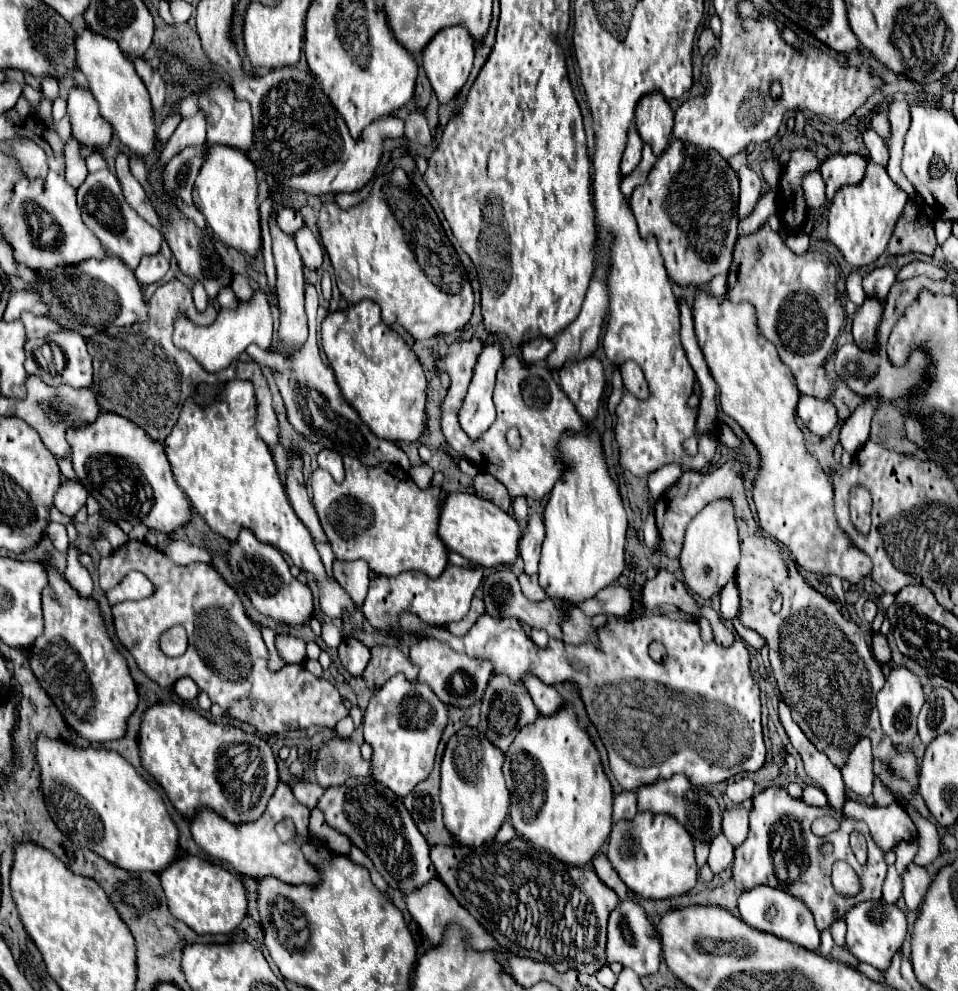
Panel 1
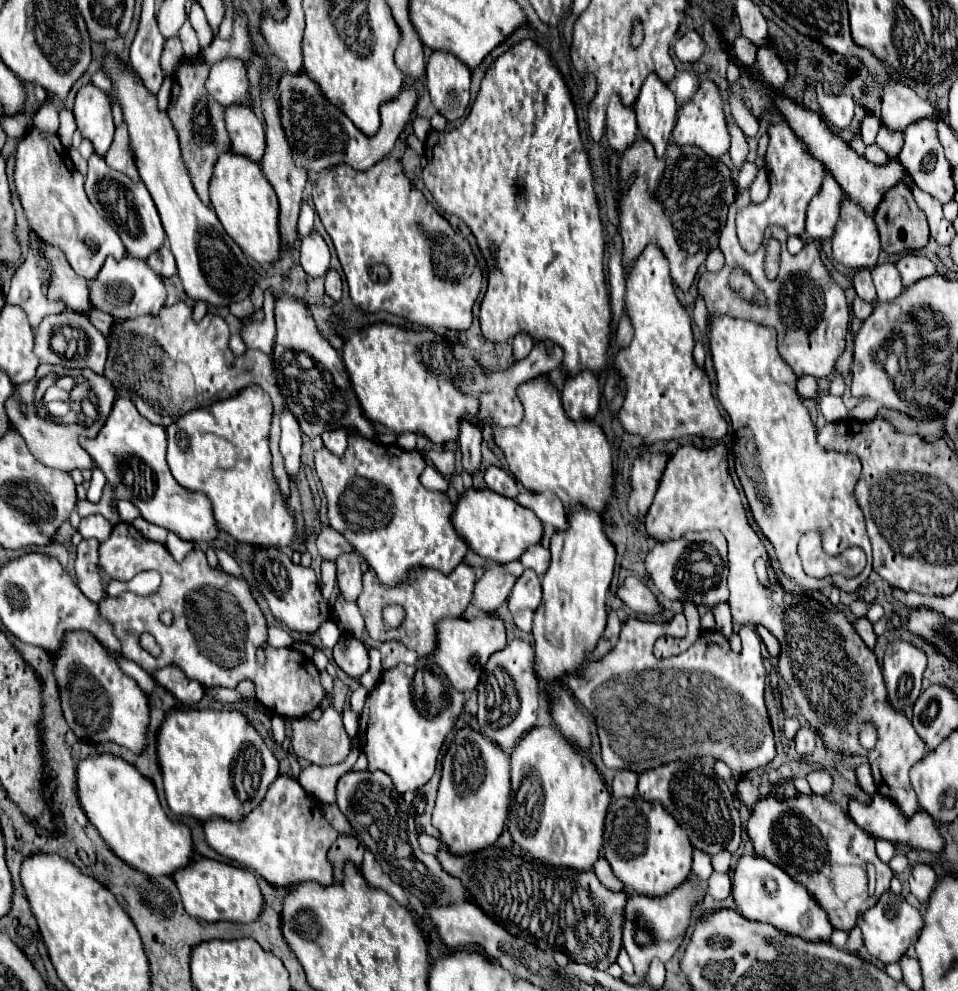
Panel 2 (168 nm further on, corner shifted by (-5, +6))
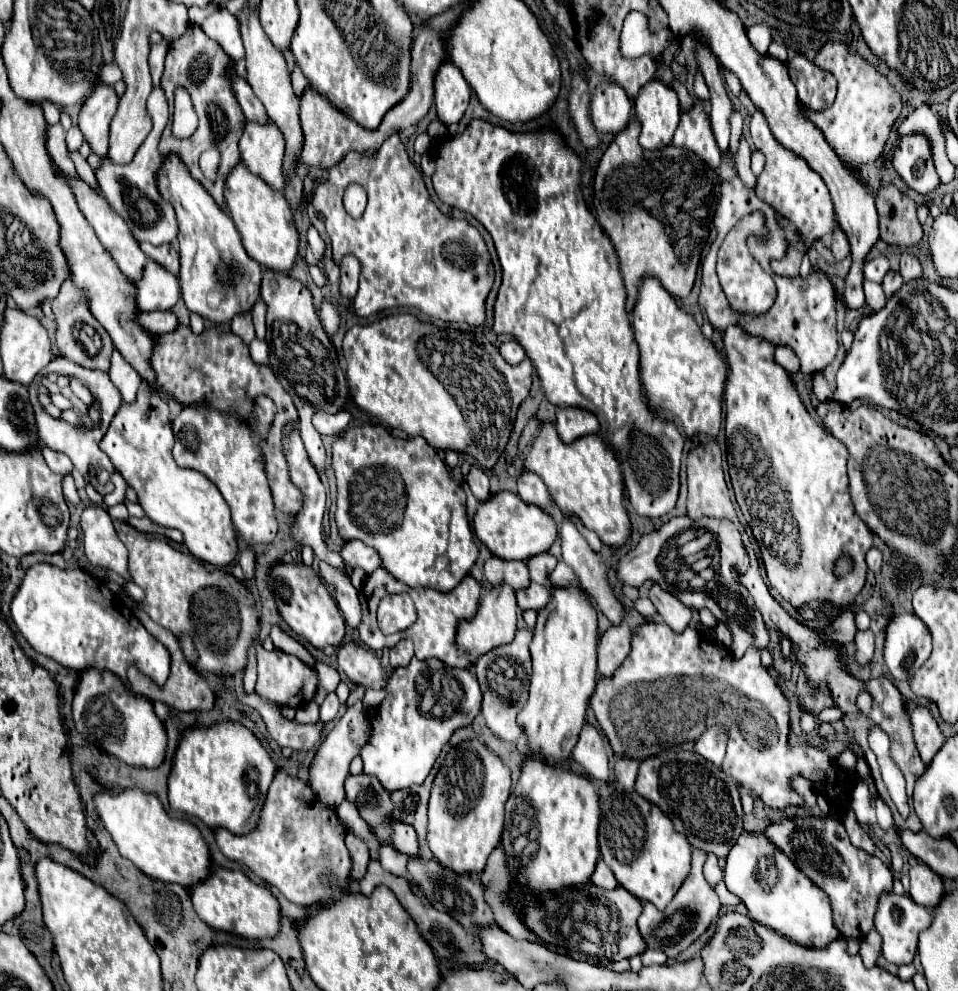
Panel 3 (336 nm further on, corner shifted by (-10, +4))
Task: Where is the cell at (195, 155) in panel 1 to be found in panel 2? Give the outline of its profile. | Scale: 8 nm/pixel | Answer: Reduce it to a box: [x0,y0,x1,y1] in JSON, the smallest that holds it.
[167,59,231,205]

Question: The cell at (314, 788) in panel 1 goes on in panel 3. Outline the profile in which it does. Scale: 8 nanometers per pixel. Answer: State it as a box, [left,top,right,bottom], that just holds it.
[379,845,418,886]

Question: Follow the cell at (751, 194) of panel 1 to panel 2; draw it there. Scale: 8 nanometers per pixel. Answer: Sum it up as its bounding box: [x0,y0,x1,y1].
[729,117,749,167]

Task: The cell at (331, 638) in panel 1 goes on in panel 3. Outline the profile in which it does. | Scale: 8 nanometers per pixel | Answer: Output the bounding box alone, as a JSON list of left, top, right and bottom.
[284,427,345,569]

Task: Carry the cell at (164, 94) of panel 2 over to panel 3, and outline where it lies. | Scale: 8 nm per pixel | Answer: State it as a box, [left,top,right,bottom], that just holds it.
[96,87,178,245]

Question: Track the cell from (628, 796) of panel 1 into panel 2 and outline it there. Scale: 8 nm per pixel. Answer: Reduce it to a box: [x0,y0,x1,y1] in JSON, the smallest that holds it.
[613,771,637,797]

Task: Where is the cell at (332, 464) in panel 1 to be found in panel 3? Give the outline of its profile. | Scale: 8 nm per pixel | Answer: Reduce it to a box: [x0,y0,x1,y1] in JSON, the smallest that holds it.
[312,411,352,435]

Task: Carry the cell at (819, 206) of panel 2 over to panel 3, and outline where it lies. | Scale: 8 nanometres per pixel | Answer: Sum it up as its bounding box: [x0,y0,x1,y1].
[832,227,850,261]

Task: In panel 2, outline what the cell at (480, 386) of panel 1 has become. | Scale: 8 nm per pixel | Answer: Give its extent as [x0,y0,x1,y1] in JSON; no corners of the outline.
[459,419,483,475]

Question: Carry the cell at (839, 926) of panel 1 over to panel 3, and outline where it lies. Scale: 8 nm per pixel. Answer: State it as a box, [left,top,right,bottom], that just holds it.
[860,931,882,967]

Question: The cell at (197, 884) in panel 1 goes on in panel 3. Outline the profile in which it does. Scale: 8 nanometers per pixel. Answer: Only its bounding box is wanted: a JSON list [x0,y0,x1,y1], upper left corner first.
[192,869,280,939]

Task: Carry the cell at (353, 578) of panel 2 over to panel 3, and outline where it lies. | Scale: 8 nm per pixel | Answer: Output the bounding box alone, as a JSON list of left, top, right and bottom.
[319,560,362,629]

